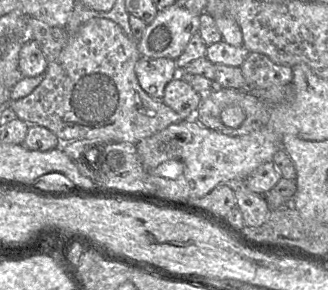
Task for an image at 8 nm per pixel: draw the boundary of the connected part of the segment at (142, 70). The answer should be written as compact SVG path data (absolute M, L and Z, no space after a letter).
M142 57L135 64L135 73L141 88L153 99L163 100L166 85L182 69L177 69L170 58Z

